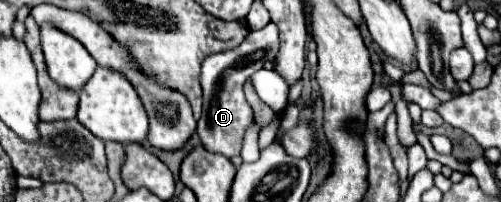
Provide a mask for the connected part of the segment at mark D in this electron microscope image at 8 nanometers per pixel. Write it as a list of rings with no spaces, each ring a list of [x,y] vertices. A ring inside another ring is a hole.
[[[269,22],[265,28],[251,32],[237,48],[213,54],[205,58],[201,66],[201,86],[203,86],[203,116],[197,122],[197,134],[201,144],[211,154],[223,154],[227,158],[237,156],[241,150],[241,142],[245,136],[245,126],[253,122],[253,110],[245,100],[243,84],[245,80],[255,74],[267,60],[277,56],[281,46],[277,26]]]

